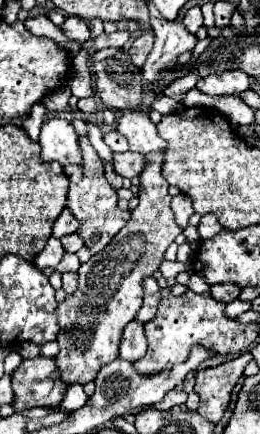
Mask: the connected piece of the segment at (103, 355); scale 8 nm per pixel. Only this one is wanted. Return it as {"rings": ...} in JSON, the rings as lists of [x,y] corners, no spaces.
{"rings":[[[143,109],[125,111],[117,121],[117,131],[127,137],[131,151],[147,155],[147,167],[139,177],[139,205],[131,211],[131,219],[101,253],[93,255],[79,267],[77,291],[67,295],[65,301],[57,307],[57,319],[61,325],[57,343],[61,351],[55,359],[63,381],[69,385],[85,385],[93,381],[103,365],[119,357],[119,339],[123,327],[135,319],[143,301],[141,283],[161,267],[167,247],[181,233],[169,207],[169,183],[161,175],[165,141],[159,137],[155,123],[149,119],[149,113]]]}

